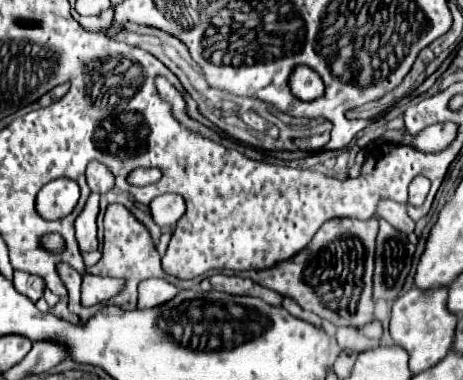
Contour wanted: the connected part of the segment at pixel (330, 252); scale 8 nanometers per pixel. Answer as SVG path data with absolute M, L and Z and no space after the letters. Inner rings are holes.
M352 218L328 220L312 238L312 242L286 262L270 270L242 272L250 278L286 298L298 302L304 310L318 314L334 326L352 326L362 330L374 320L372 298L372 272L374 272L374 240L378 232L378 220L366 222Z

